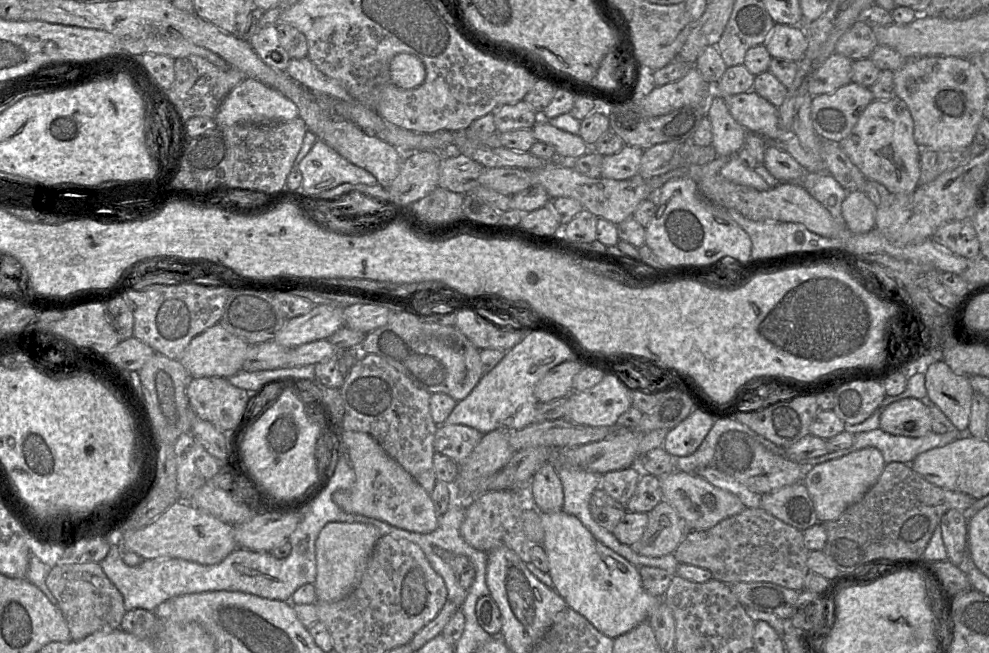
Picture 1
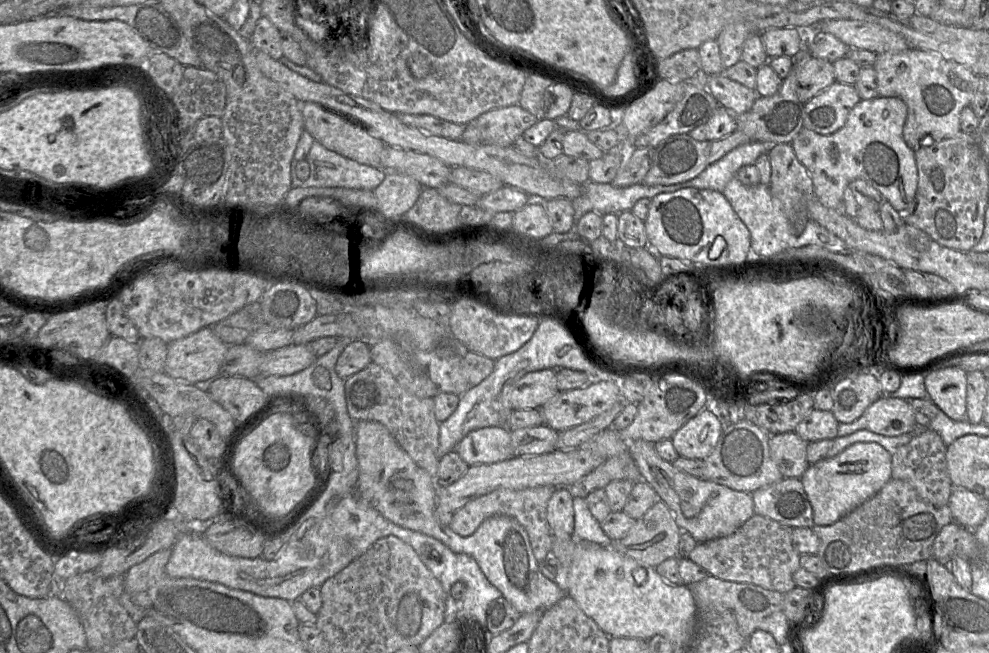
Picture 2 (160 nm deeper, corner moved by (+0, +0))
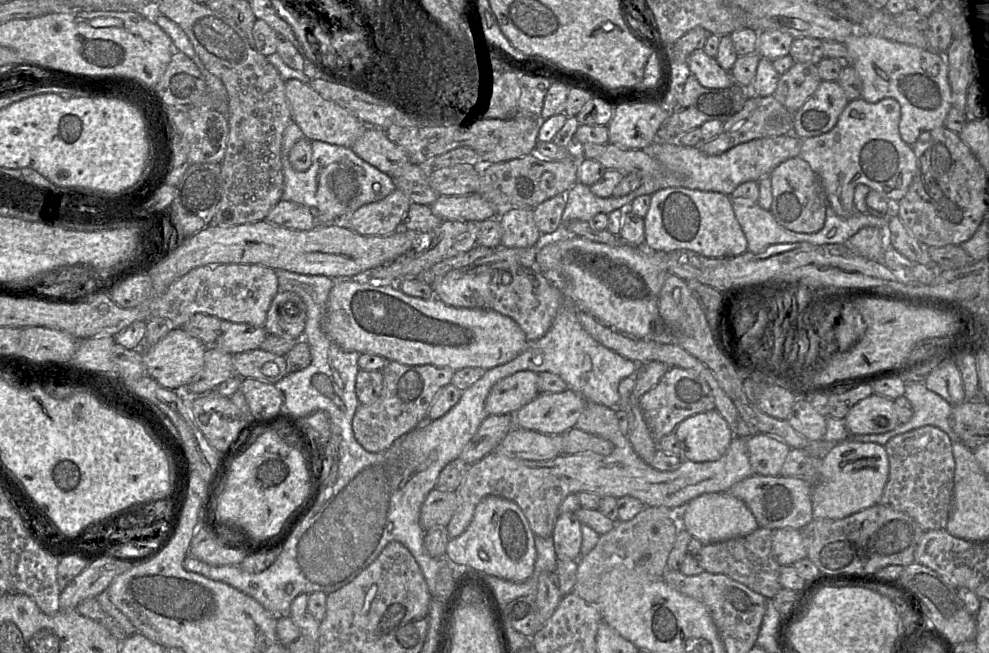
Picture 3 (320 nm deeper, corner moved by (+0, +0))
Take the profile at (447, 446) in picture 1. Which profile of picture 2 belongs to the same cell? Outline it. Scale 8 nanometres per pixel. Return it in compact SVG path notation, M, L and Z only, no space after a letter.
M492 426L469 432L455 447L469 466L492 464L514 456L511 430L507 426Z

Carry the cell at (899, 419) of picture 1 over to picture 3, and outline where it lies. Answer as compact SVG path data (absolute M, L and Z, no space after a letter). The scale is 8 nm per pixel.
M875 393L856 403L844 423L850 435L882 434L900 424L894 400Z

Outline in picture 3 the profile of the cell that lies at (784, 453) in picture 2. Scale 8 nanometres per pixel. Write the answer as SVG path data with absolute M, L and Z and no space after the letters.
M757 433L747 439L750 464L753 474L780 475L783 463L791 448L782 440Z

